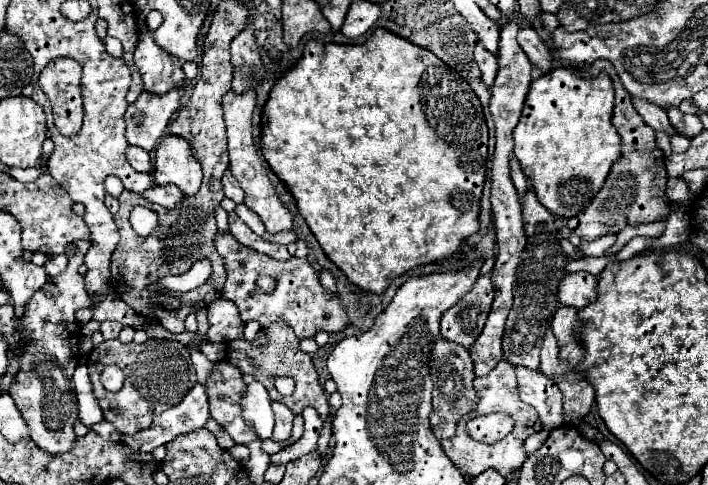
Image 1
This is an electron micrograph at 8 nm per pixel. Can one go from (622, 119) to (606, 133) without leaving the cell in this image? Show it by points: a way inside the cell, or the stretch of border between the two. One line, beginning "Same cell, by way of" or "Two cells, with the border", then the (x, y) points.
Two cells, with the border (609, 173), (613, 163), (616, 163), (619, 157), (621, 157), (621, 138), (615, 126), (611, 123), (614, 109), (612, 81)

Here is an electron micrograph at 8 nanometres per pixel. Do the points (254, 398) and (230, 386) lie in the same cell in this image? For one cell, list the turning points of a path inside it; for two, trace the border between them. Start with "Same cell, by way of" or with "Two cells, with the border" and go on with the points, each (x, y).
Two cells, with the border (246, 386), (246, 391), (241, 401), (242, 416), (245, 423), (248, 423), (248, 426), (257, 434), (258, 440)

